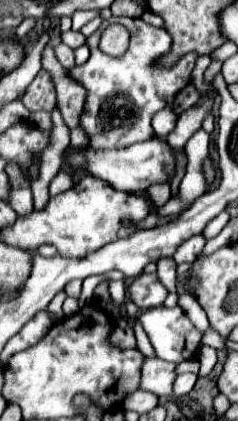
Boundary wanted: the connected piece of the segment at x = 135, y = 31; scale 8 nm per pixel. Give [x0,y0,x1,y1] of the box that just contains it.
[67,16,199,150]

